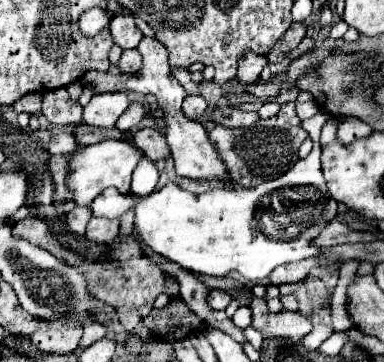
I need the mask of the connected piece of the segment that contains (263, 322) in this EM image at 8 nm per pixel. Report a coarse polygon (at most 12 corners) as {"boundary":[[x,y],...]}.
{"boundary":[[247,296],[251,325],[293,343],[311,332],[299,312],[271,312],[263,298]]}

